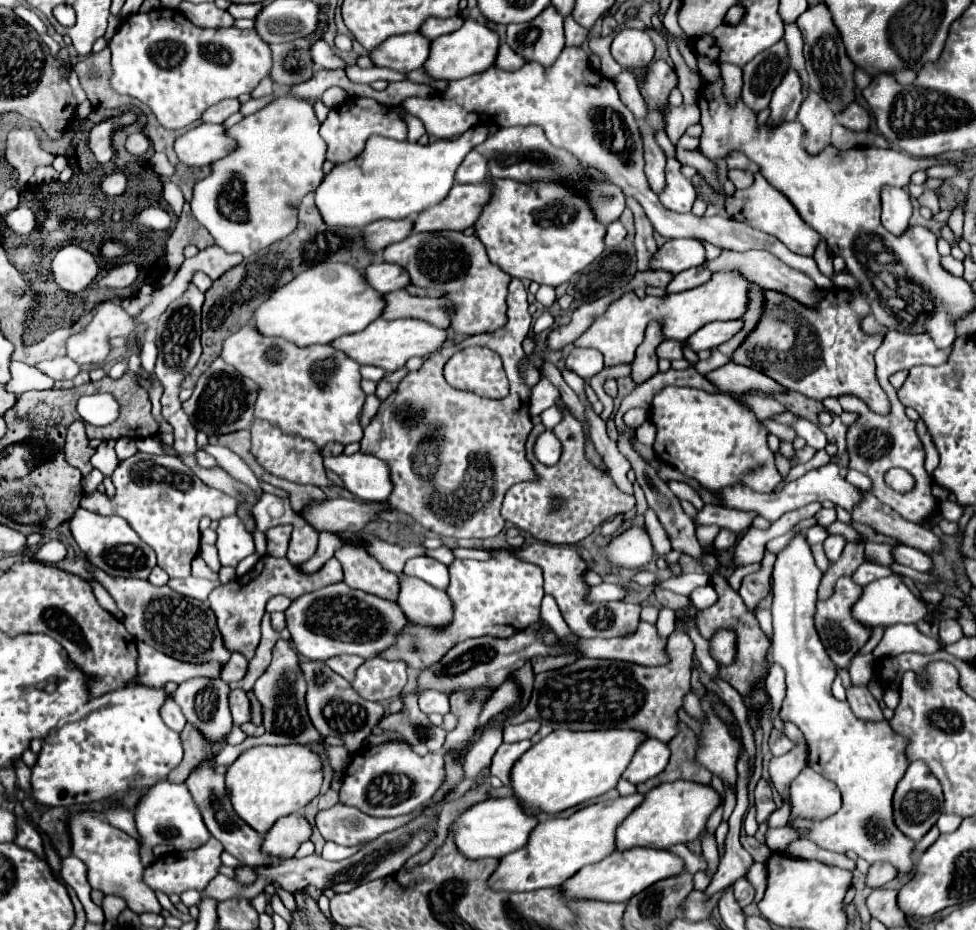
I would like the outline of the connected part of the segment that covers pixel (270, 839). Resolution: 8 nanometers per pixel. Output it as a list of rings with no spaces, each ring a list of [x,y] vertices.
[[[302,812],[282,816],[264,838],[262,852],[268,852],[276,858],[292,858],[300,848],[300,844],[310,840],[310,836],[312,826]]]

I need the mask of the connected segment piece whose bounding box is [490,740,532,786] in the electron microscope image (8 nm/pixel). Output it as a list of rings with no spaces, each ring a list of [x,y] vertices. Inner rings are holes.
[[[522,740],[522,742],[514,742],[514,744],[502,744],[502,748],[498,748],[498,752],[494,754],[492,760],[492,776],[500,778],[502,784],[510,786],[510,770],[516,764],[516,760],[532,746],[530,740]]]

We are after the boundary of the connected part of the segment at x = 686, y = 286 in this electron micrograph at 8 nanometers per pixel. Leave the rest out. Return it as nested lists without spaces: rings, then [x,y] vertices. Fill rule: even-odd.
[[[698,266],[698,268],[690,268],[686,272],[680,272],[672,278],[672,282],[666,286],[666,292],[674,294],[674,292],[684,292],[684,290],[692,290],[696,286],[706,284],[712,278],[712,272],[706,266]]]

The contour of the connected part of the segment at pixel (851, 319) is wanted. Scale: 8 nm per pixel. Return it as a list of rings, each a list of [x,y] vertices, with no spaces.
[[[818,290],[820,308],[804,308],[786,294],[768,292],[766,308],[758,328],[736,350],[732,362],[760,370],[788,390],[802,392],[814,400],[856,394],[874,412],[888,414],[890,402],[874,372],[874,352],[882,336],[868,336],[860,330],[860,320],[870,312],[868,302],[858,292]]]

